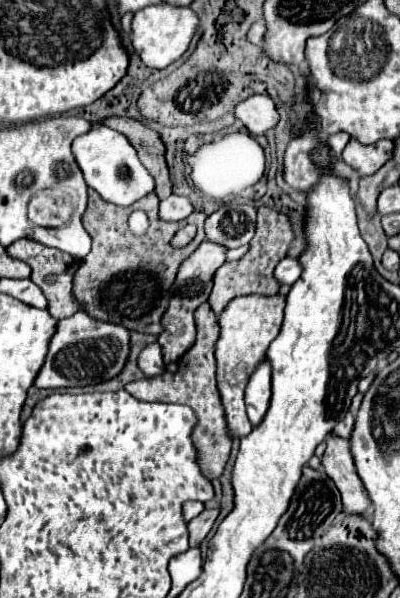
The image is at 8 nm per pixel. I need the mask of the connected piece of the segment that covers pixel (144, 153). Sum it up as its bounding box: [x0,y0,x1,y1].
[100,115,172,199]

